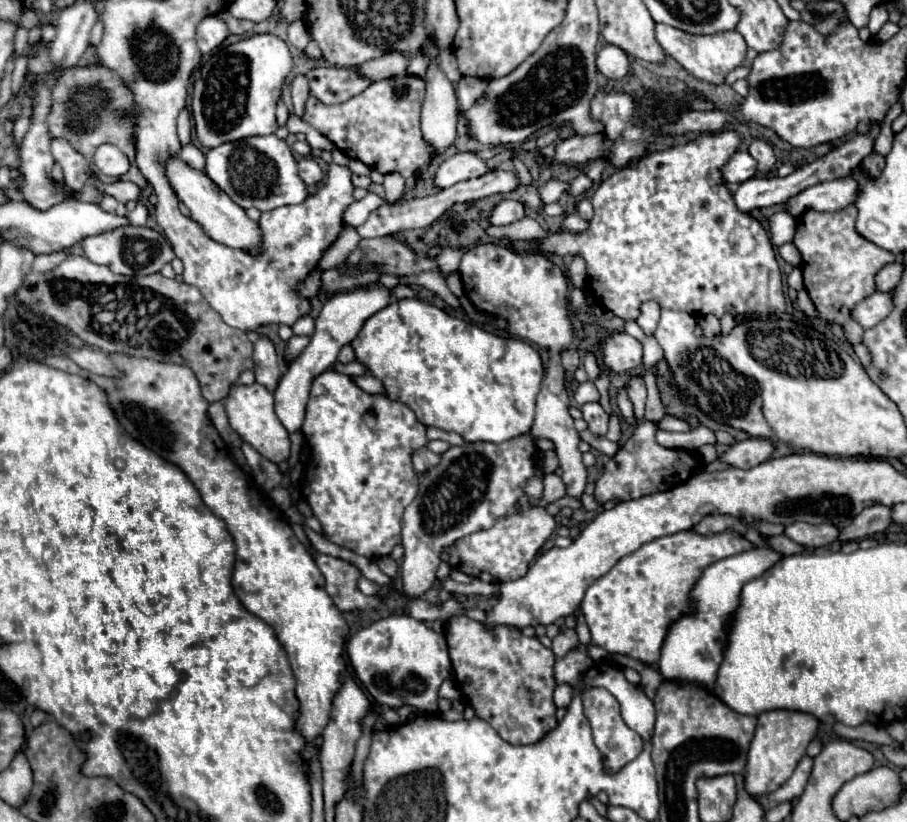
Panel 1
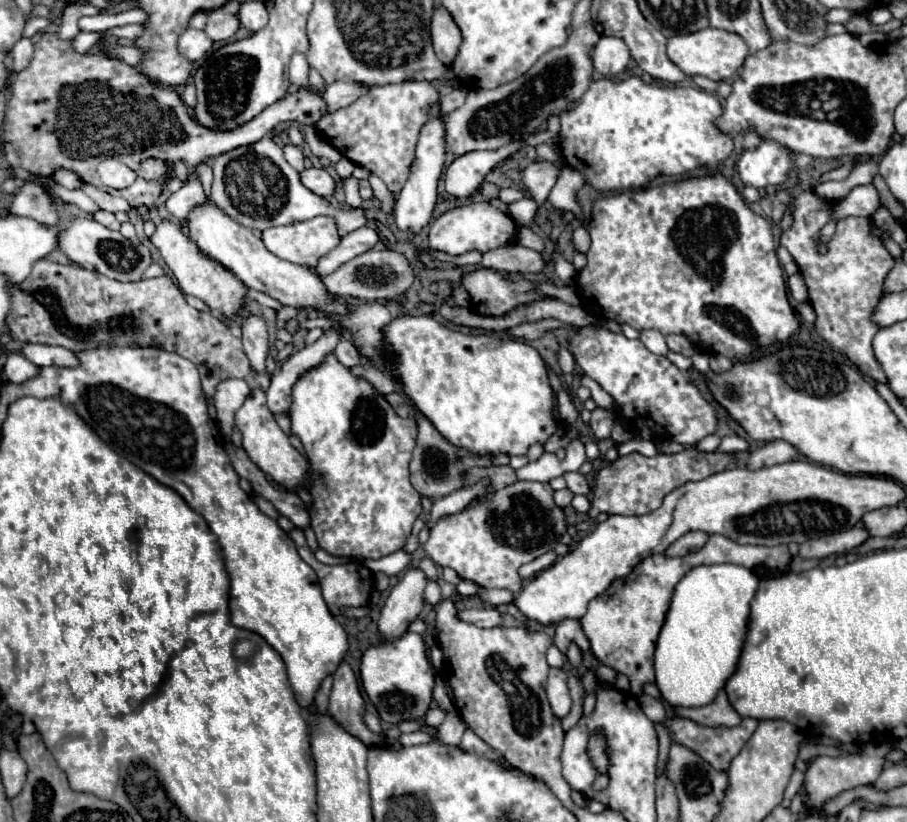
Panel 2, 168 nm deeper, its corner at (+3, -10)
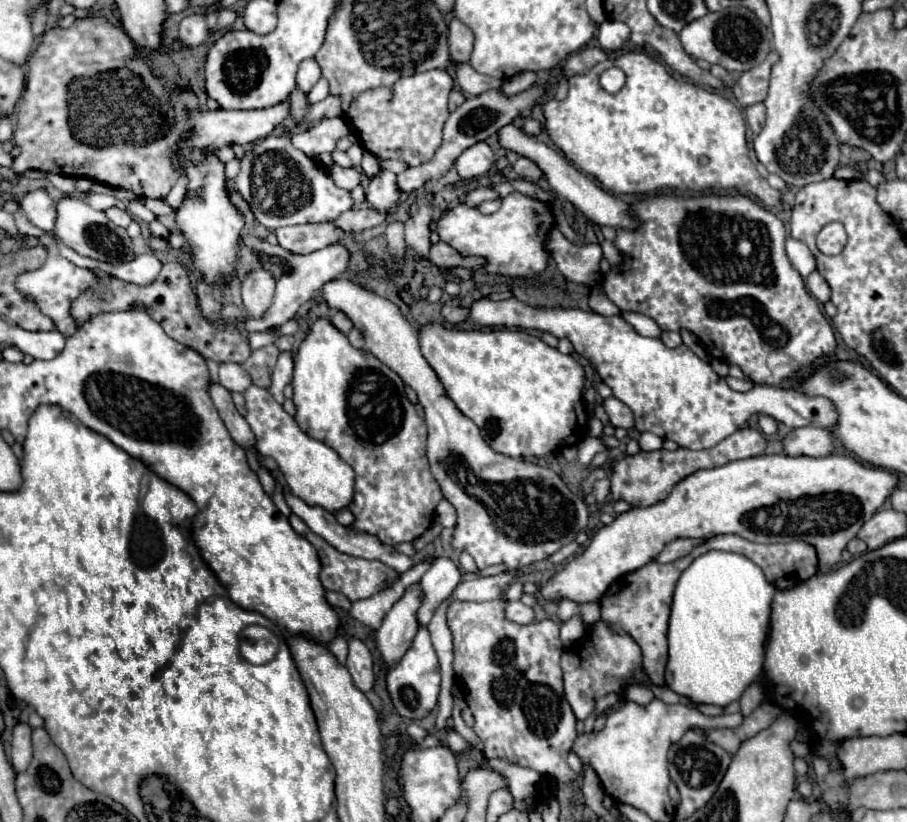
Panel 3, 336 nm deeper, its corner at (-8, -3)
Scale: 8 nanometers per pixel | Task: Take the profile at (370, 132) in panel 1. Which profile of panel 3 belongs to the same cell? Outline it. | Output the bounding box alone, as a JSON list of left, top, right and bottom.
[344,69,452,167]

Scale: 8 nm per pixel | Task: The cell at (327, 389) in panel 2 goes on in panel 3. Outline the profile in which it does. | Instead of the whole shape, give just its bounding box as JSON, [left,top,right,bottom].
[292,319,442,545]

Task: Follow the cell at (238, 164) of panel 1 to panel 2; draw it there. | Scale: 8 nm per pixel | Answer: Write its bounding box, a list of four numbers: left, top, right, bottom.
[209,136,339,232]

